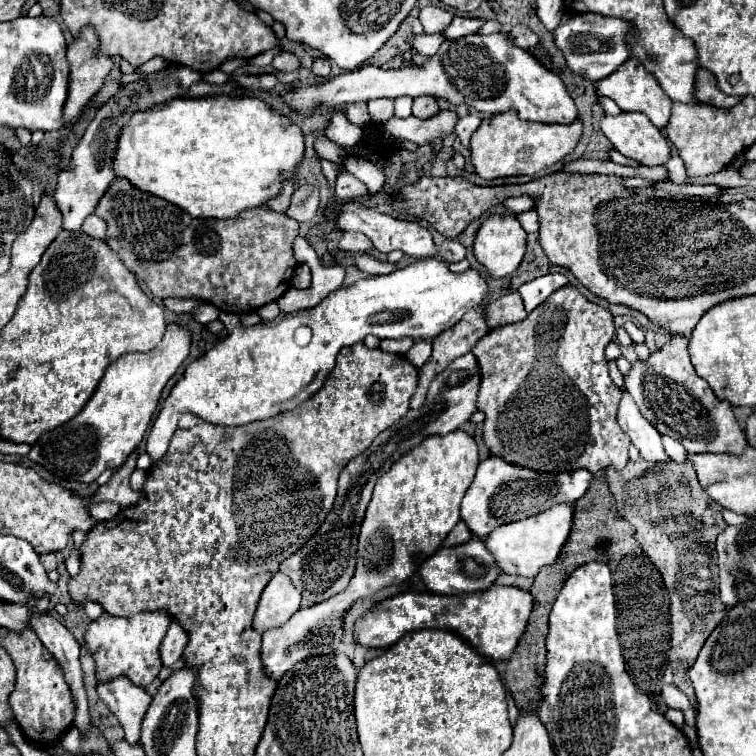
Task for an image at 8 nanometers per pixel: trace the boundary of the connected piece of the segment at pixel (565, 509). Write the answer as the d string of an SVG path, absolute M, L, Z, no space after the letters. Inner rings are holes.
M562 502L562 504L556 504L556 506L552 506L552 508L536 514L532 518L498 526L486 538L486 546L494 554L498 566L506 574L536 576L540 572L540 568L550 566L552 562L556 562L556 558L558 558L564 542L570 536L572 518L574 518L574 506Z

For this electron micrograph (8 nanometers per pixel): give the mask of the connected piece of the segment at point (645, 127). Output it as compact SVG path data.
M620 112L618 116L604 116L600 120L600 130L618 152L642 162L644 166L664 166L670 158L670 146L664 134L642 112Z

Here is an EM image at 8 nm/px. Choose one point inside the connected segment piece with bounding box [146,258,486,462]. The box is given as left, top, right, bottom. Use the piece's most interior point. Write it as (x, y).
(257, 372)

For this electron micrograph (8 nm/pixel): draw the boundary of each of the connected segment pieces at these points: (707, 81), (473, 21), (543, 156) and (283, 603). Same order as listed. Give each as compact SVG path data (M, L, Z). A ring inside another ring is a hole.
M698 68L698 72L696 72L694 98L702 104L712 104L716 108L730 108L730 106L736 106L740 102L740 98L736 98L736 96L722 94L714 82L714 76L702 68Z
M454 16L454 20L450 22L450 26L446 26L446 30L442 30L442 34L450 40L450 38L462 38L468 34L476 34L476 30L484 24L484 20L480 18L462 18L462 16Z
M508 110L504 114L492 114L482 120L478 130L470 138L470 162L474 166L474 172L486 180L518 174L532 176L570 154L580 136L580 120L572 124L538 124L520 120L516 110Z
M278 572L272 576L268 586L262 592L256 616L254 630L264 632L270 628L278 628L290 620L290 616L300 608L300 592L294 588L292 580Z

